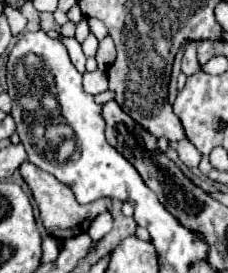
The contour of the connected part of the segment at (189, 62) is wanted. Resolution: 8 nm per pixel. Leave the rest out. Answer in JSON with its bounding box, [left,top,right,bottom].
[181,43,201,77]

